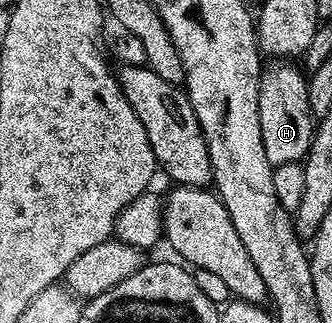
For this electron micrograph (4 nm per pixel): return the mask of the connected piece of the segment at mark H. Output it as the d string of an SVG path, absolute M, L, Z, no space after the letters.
M279 61L272 65L273 67L271 69L269 69L269 67L264 68L261 74L260 91L259 91L259 125L260 125L260 132L262 134L263 149L266 150L267 159L270 164L272 164L273 166L277 166L279 164L289 164L289 163L300 162L304 158L306 152L309 151L310 141L313 137L315 120L310 113L310 106L309 104L307 104L308 82L307 82L306 76L304 75L304 72L299 67L297 69L295 66L293 66L295 64L287 61Z

